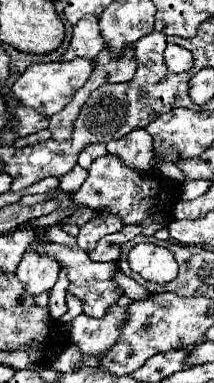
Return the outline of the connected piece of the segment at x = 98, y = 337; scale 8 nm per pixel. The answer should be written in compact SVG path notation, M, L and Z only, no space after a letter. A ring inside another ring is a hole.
M115 306L105 314L105 318L91 318L87 314L79 314L71 320L71 336L79 342L79 350L85 354L97 354L111 348L123 328L123 318L127 318L125 306Z

